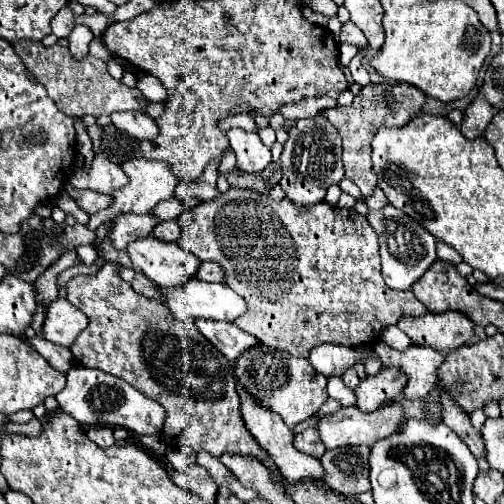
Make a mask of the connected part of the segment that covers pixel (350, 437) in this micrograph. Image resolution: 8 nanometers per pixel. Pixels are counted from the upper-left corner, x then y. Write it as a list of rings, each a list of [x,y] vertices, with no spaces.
[[[392,402],[392,404],[384,404],[384,408],[378,408],[378,412],[372,412],[372,414],[360,414],[356,406],[340,408],[336,414],[324,416],[318,424],[318,430],[324,446],[332,450],[336,446],[348,446],[348,444],[372,446],[376,440],[396,434],[398,428],[402,428],[402,424],[404,424],[404,408],[398,402]]]

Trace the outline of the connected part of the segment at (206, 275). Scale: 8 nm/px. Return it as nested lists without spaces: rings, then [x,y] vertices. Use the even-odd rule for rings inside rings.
[[[202,262],[196,276],[206,282],[224,282],[224,272],[216,262]]]

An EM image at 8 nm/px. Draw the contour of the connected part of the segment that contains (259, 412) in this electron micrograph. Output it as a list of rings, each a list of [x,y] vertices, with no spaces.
[[[238,392],[238,396],[240,396],[240,402],[242,402],[242,416],[244,416],[246,428],[256,438],[256,442],[274,458],[274,462],[278,464],[282,476],[288,482],[300,482],[302,478],[308,476],[308,478],[314,478],[318,484],[322,484],[324,470],[322,470],[320,460],[316,460],[308,454],[302,454],[294,448],[294,444],[292,444],[294,432],[284,424],[284,420],[280,420],[280,416],[276,416],[274,412],[268,412],[266,408],[260,408],[260,404],[256,404],[256,400],[252,400],[250,396],[244,396],[244,392]]]

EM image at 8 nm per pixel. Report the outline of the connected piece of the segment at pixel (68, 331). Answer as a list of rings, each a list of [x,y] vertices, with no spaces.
[[[58,298],[48,306],[46,322],[44,322],[44,338],[70,348],[76,336],[88,326],[88,316],[84,316],[76,306],[68,304],[68,300]]]

